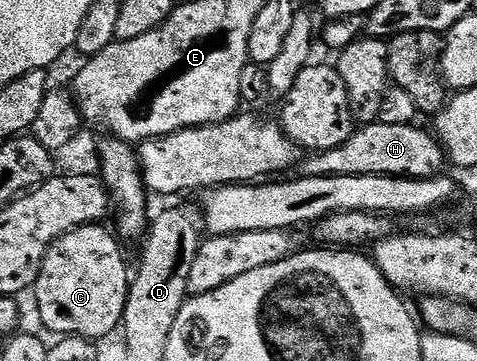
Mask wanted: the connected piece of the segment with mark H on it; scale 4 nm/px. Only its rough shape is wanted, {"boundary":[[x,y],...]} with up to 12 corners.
{"boundary":[[414,124],[359,127],[344,146],[307,155],[301,175],[443,171],[437,139]]}

